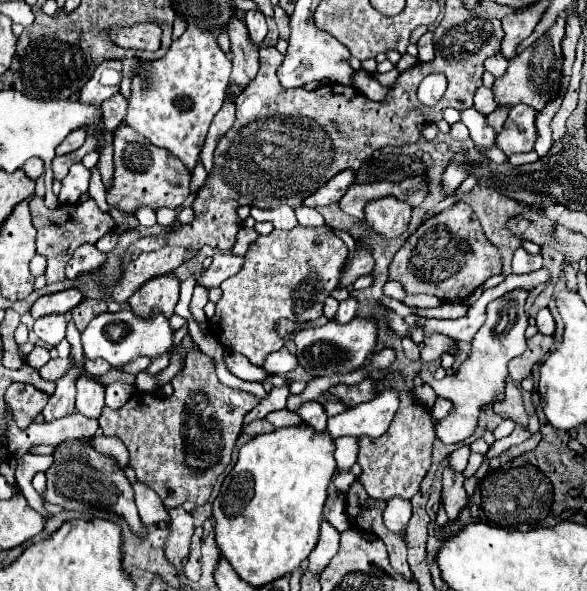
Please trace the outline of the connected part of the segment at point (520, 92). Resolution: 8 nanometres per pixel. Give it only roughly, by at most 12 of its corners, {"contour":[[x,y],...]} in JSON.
{"contour":[[565,20],[509,60],[495,96],[541,112],[563,76]]}

